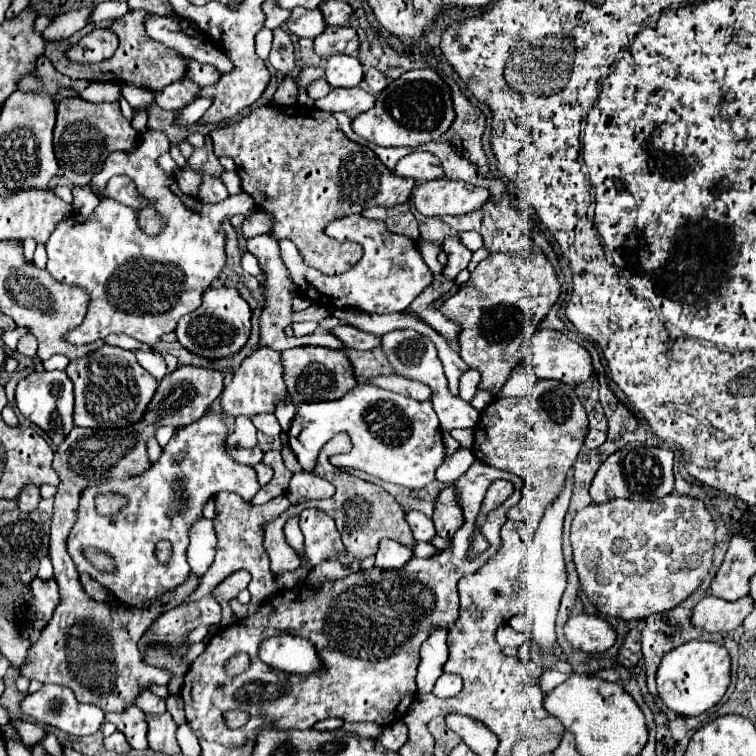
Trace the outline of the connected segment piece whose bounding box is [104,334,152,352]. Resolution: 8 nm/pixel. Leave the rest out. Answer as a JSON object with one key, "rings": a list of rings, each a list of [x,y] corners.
{"rings":[[[113,334],[104,339],[105,344],[118,346],[127,350],[152,351],[152,348],[125,334]]]}

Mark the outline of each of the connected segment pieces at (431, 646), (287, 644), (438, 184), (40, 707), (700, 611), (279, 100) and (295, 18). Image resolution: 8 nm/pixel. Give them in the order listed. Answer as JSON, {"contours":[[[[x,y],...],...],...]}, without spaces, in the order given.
{"contours":[[[[433,629],[427,641],[421,645],[421,663],[417,675],[419,693],[431,693],[435,681],[443,675],[443,665],[447,661],[447,631]]],[[[279,633],[279,637],[269,637],[259,649],[261,661],[269,667],[281,669],[283,673],[313,673],[319,669],[319,655],[309,641],[303,637],[293,637],[289,633]]],[[[441,177],[419,183],[411,195],[411,201],[419,213],[435,217],[435,215],[471,213],[479,209],[487,201],[487,197],[489,191],[483,187]]],[[[43,685],[37,693],[29,693],[23,697],[21,701],[21,711],[35,719],[37,723],[45,723],[45,725],[51,725],[51,727],[57,727],[61,729],[63,733],[67,735],[73,735],[73,737],[83,737],[83,735],[93,735],[101,723],[103,723],[103,711],[97,709],[95,705],[85,705],[85,703],[79,703],[73,695],[73,691],[69,687],[63,687],[63,685]]],[[[707,595],[695,605],[691,613],[691,623],[709,633],[727,633],[739,627],[751,611],[753,611],[753,599],[749,595],[733,603]]],[[[285,77],[283,79],[283,83],[275,91],[273,99],[269,101],[269,105],[283,105],[283,101],[289,101],[289,105],[293,105],[297,101],[297,87],[295,87],[295,79],[293,77]]],[[[297,7],[297,9],[291,11],[287,27],[297,37],[315,39],[317,35],[323,33],[325,23],[323,23],[323,15],[321,15],[319,9],[301,9],[301,7]]]]}

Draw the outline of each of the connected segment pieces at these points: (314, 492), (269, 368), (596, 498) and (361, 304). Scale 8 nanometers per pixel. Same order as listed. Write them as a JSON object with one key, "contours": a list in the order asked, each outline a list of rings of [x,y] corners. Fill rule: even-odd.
{"contours":[[[[299,471],[291,479],[287,497],[289,497],[291,503],[299,503],[299,501],[305,501],[305,499],[333,497],[333,493],[335,493],[333,485],[329,485],[329,481],[325,481],[323,477],[319,477],[315,473]]],[[[262,347],[255,351],[251,357],[247,357],[239,369],[233,373],[231,381],[225,385],[221,393],[221,409],[225,415],[231,417],[253,417],[259,413],[273,413],[277,407],[277,401],[287,399],[287,389],[283,383],[283,365],[281,365],[281,353],[268,347]]],[[[627,443],[623,449],[613,453],[597,471],[591,483],[593,503],[605,503],[609,499],[631,499],[631,501],[655,501],[669,495],[675,487],[673,477],[673,451],[645,445]]],[[[349,215],[349,217],[335,219],[333,223],[329,223],[325,233],[337,241],[359,243],[363,247],[363,257],[347,273],[329,277],[325,273],[305,265],[305,259],[301,257],[299,249],[291,241],[285,241],[285,239],[279,241],[281,257],[287,265],[287,269],[291,271],[291,279],[295,281],[295,285],[299,287],[299,291],[303,295],[309,295],[309,291],[315,291],[321,297],[333,299],[333,305],[337,309],[355,307],[355,309],[361,309],[367,313],[395,313],[395,311],[407,309],[409,303],[421,291],[425,291],[433,281],[433,273],[429,271],[427,263],[423,261],[423,255],[419,253],[415,241],[401,237],[397,233],[391,233],[389,229],[385,229],[383,221],[373,221],[363,215]]]]}

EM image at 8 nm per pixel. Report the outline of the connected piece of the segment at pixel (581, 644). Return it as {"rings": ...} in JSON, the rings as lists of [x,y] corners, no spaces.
{"rings":[[[587,613],[571,615],[563,627],[563,633],[565,639],[583,653],[603,653],[617,639],[613,627],[605,619]]]}

